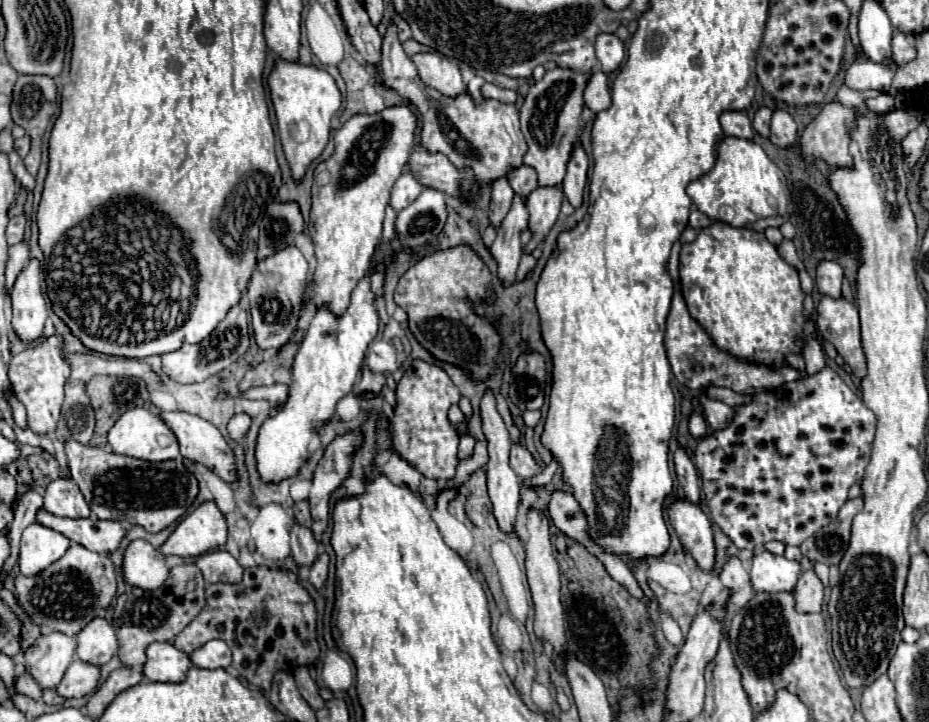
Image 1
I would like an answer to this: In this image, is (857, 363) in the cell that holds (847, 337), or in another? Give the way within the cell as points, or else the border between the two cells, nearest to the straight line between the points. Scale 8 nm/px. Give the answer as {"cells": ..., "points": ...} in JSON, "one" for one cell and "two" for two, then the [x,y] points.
{"cells":"one","points":[[845,351]]}

